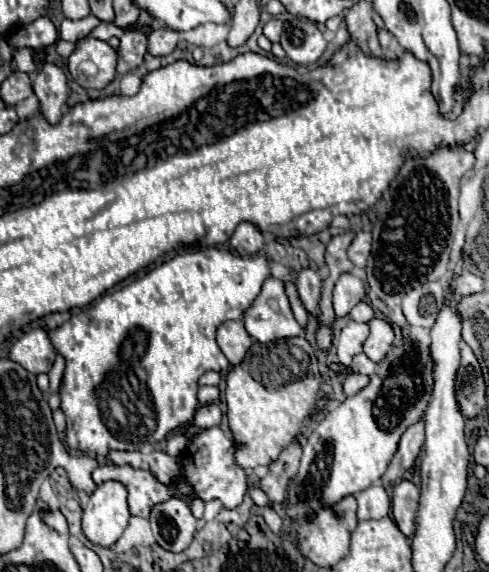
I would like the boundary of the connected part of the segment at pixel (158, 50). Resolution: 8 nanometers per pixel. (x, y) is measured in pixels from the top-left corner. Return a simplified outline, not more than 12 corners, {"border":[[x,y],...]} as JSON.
{"border":[[158,28],[148,36],[152,56],[172,54],[180,36]]}

